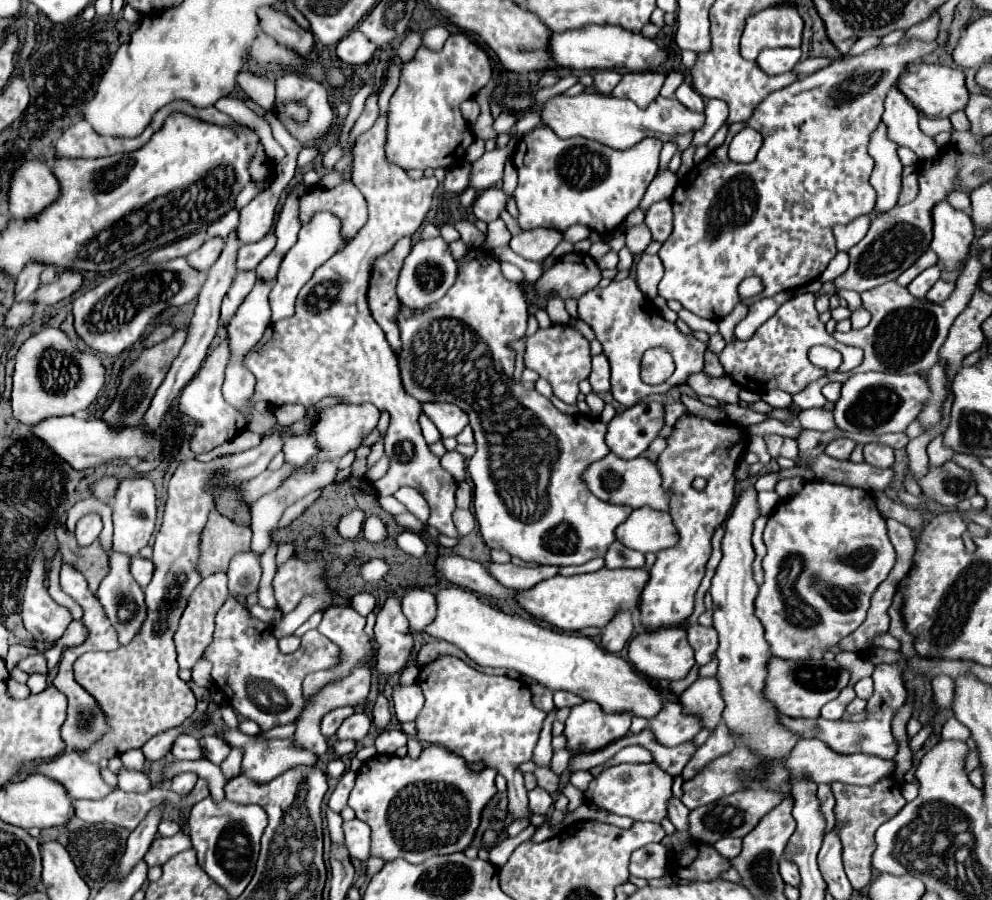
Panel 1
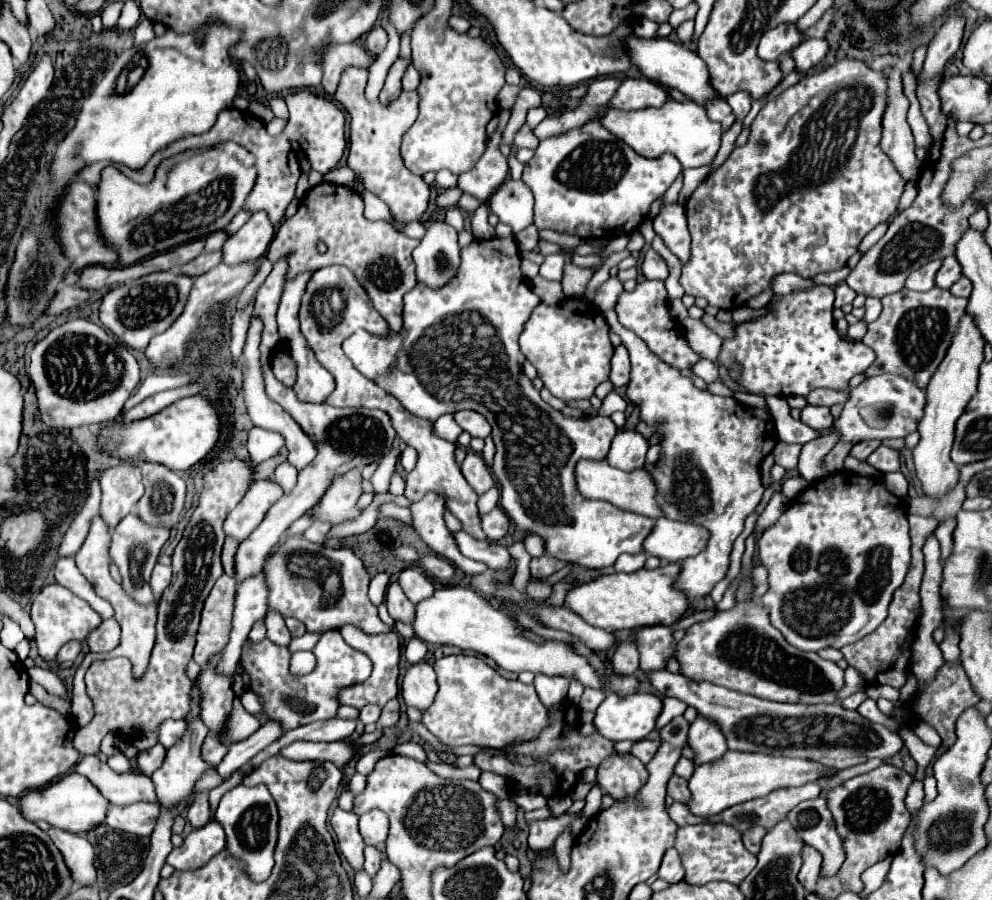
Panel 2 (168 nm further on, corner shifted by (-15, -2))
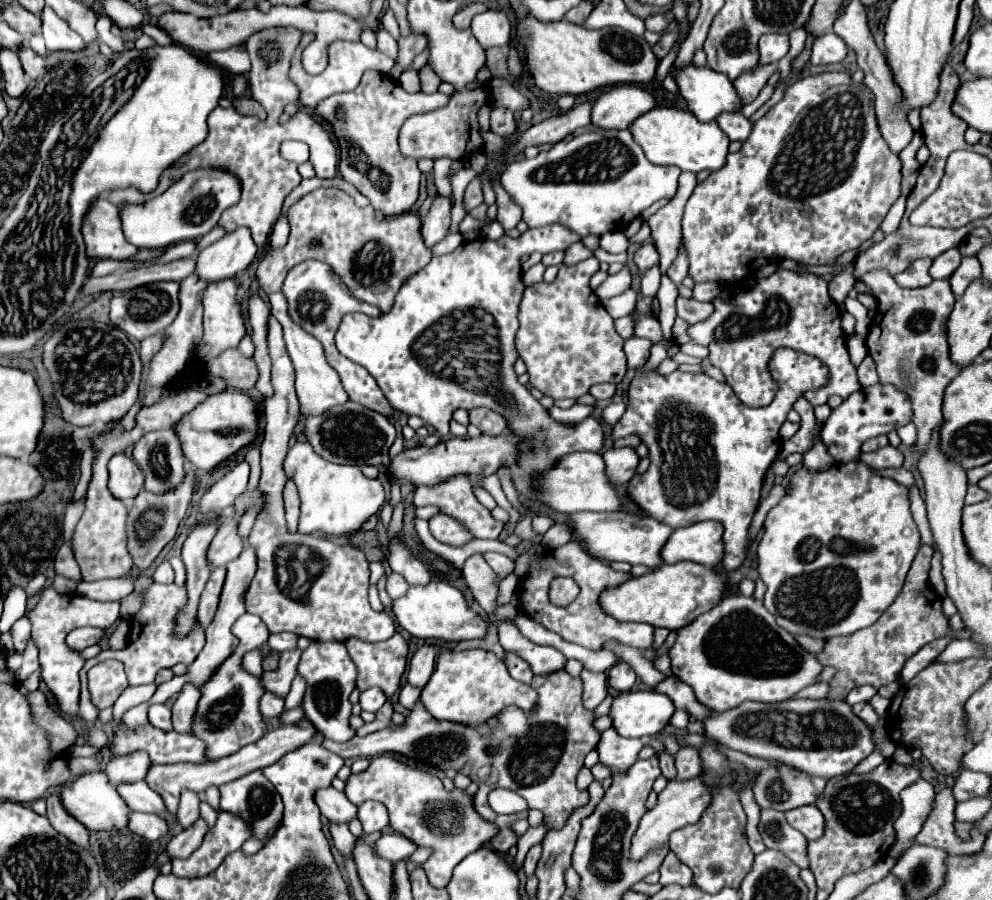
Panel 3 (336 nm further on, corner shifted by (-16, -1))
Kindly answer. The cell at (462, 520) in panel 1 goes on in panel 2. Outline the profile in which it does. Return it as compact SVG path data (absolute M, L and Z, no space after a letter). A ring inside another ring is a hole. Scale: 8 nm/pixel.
M501 507L493 509L487 515L481 515L481 529L485 531L487 539L491 539L491 541L499 541L509 531L509 525L511 523Z

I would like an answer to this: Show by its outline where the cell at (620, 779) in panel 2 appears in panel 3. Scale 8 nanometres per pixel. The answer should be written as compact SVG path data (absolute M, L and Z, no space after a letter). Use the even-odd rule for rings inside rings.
M608 728L602 732L596 750L600 752L600 762L606 764L612 772L624 772L638 760L638 752L642 750L642 746L642 740L622 738L616 728Z

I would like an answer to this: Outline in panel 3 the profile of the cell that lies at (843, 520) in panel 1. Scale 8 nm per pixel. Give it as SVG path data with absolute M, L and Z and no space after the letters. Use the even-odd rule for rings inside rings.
M852 460L846 464L834 464L824 472L806 470L802 466L792 474L786 496L768 512L766 522L764 522L764 536L758 544L758 574L760 574L760 580L768 588L766 596L764 596L764 606L774 614L778 626L788 630L790 634L808 634L808 636L814 636L820 640L828 640L832 636L842 636L842 634L854 634L856 630L872 626L884 614L884 610L896 600L896 596L900 594L900 590L904 586L906 574L912 566L912 560L914 560L918 548L920 548L920 534L918 534L918 526L910 512L910 498L908 498L906 486L898 484L892 478L872 472L872 468L860 460Z

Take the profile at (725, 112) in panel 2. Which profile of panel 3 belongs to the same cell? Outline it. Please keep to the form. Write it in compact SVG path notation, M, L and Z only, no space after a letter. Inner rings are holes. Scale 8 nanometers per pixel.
M722 114L722 116L718 116L716 122L732 142L734 140L744 142L752 132L752 122L742 114Z

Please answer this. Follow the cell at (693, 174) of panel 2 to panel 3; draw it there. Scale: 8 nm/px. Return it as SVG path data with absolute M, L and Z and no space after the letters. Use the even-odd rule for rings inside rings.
M682 172L676 196L664 208L660 208L656 214L652 214L648 218L648 226L652 228L652 238L654 238L654 244L658 248L660 271L664 275L674 262L674 258L678 256L678 250L680 250L680 220L682 220L682 214L684 214L684 204L690 198L696 184L698 184L696 174Z

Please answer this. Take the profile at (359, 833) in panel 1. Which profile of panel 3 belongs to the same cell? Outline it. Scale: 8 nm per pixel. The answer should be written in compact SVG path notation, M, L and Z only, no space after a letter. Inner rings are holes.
M366 800L364 804L358 806L358 818L364 826L364 832L376 832L376 830L388 830L388 812L384 808L384 804L376 802L376 800Z

